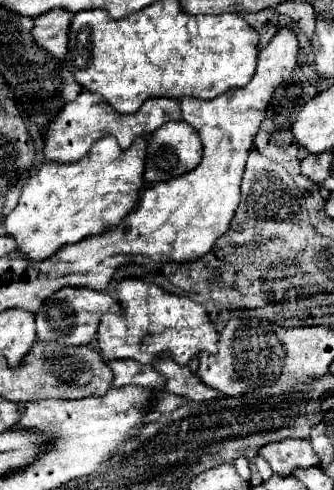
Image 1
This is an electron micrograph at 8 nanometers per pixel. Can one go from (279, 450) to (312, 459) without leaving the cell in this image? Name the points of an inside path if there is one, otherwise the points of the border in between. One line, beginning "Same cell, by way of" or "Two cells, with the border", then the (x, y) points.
Same cell, by way of (294, 452)

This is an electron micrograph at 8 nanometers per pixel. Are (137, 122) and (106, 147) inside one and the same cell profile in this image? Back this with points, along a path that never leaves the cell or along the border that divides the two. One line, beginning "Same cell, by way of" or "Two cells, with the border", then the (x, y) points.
Two cells, with the border (70, 163), (81, 159), (90, 151), (92, 145), (98, 139), (106, 135), (113, 135), (123, 150), (130, 147), (134, 139), (141, 136), (151, 136)

